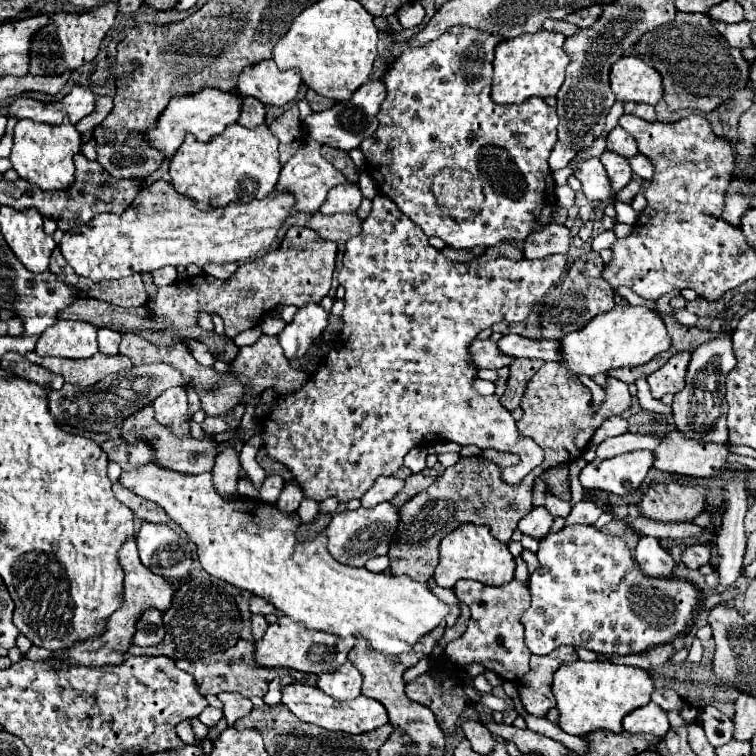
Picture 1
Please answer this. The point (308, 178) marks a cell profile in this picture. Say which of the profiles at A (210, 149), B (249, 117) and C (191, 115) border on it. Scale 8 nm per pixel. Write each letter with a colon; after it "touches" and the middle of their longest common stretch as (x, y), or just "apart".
A: touches (278, 177)
B: apart
C: apart

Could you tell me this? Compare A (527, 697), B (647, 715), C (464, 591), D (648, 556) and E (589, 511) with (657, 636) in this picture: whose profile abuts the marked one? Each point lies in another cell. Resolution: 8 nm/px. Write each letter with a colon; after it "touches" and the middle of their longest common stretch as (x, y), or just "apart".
A: touches (541, 655)
B: apart
C: touches (522, 622)
D: touches (644, 572)
E: touches (579, 524)

